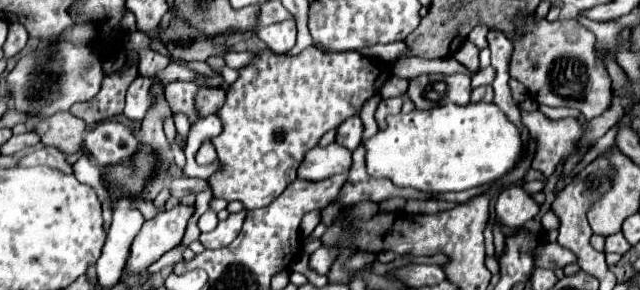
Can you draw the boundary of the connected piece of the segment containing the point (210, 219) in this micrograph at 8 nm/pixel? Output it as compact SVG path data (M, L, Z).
M207 210L207 212L197 220L197 226L199 226L201 232L211 232L211 230L215 230L215 226L217 226L217 214L215 214L213 210Z

